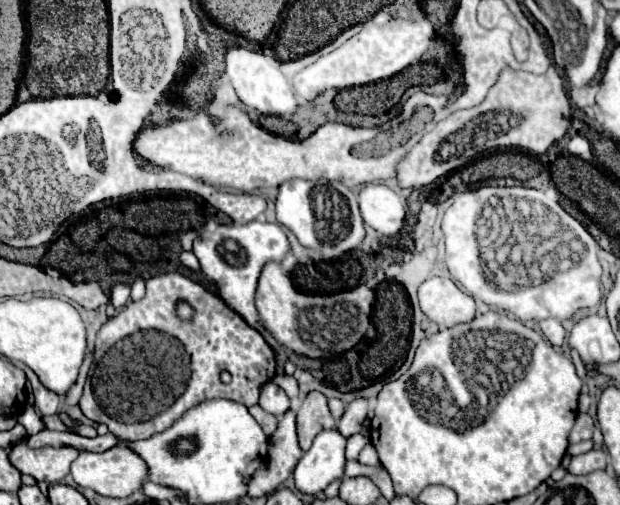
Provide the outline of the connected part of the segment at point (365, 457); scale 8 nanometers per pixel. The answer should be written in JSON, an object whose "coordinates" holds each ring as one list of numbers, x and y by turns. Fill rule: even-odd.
{"coordinates":[[366,445,358,457,358,463,362,465,375,466,380,463,377,451,373,445]]}

